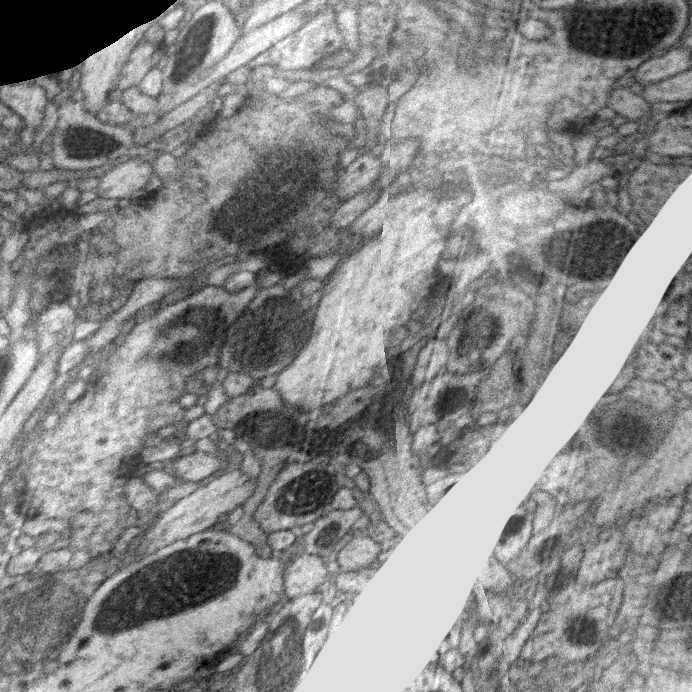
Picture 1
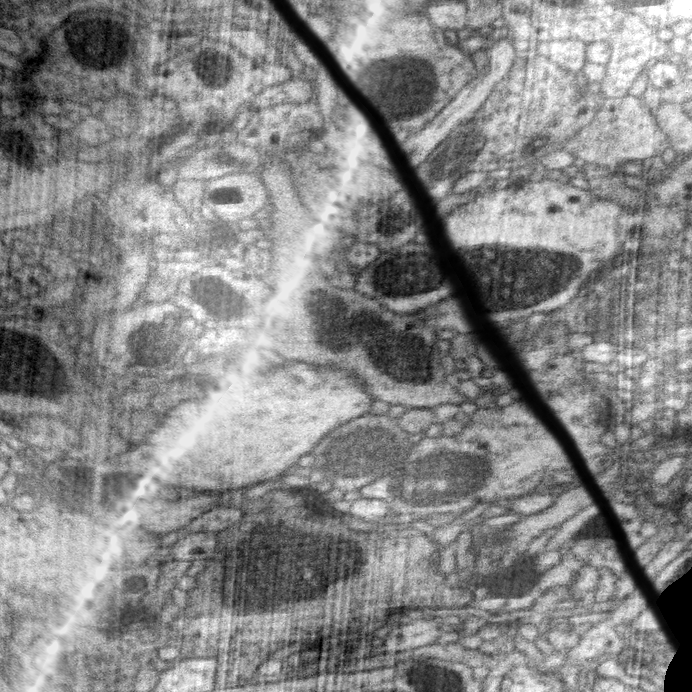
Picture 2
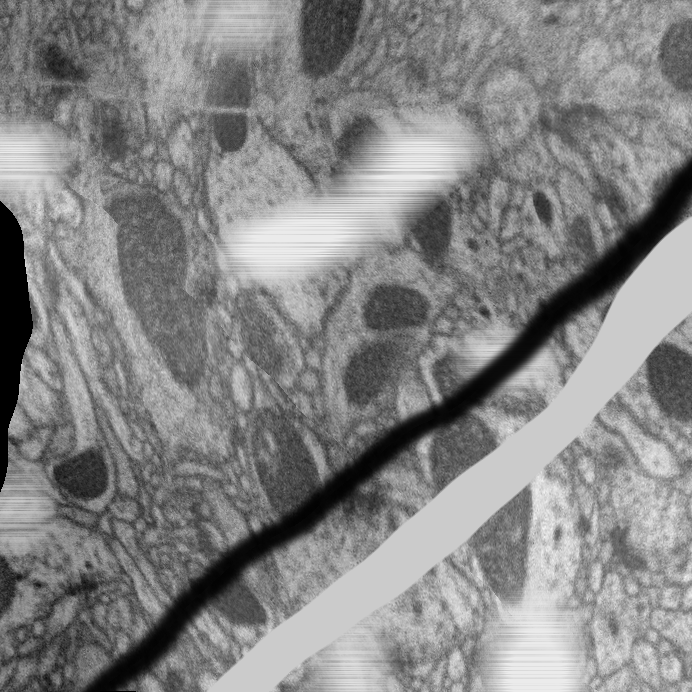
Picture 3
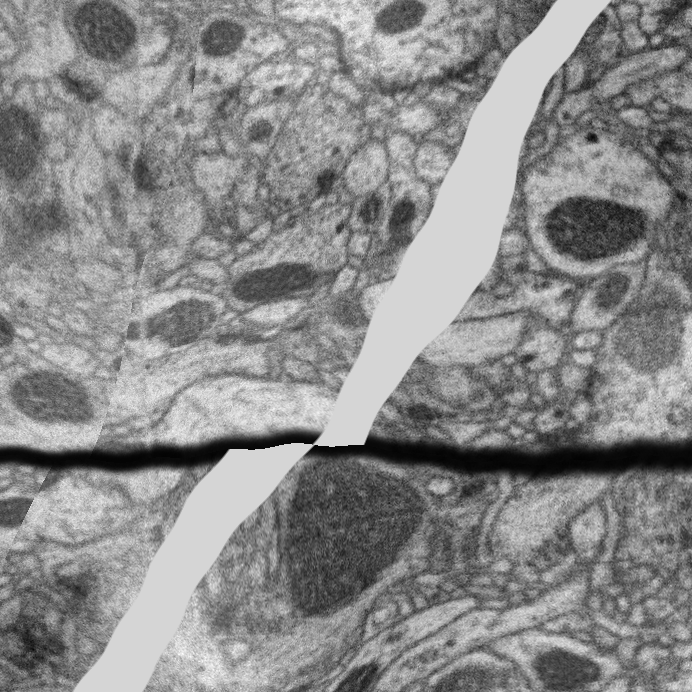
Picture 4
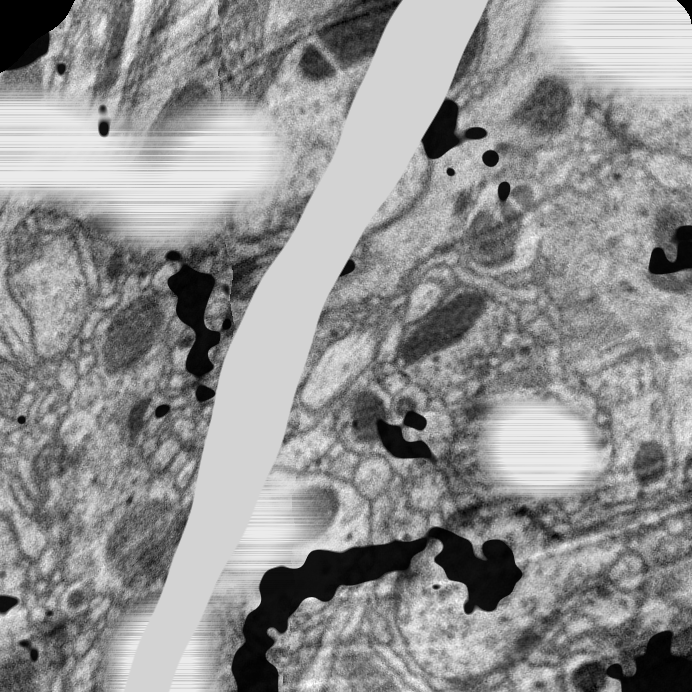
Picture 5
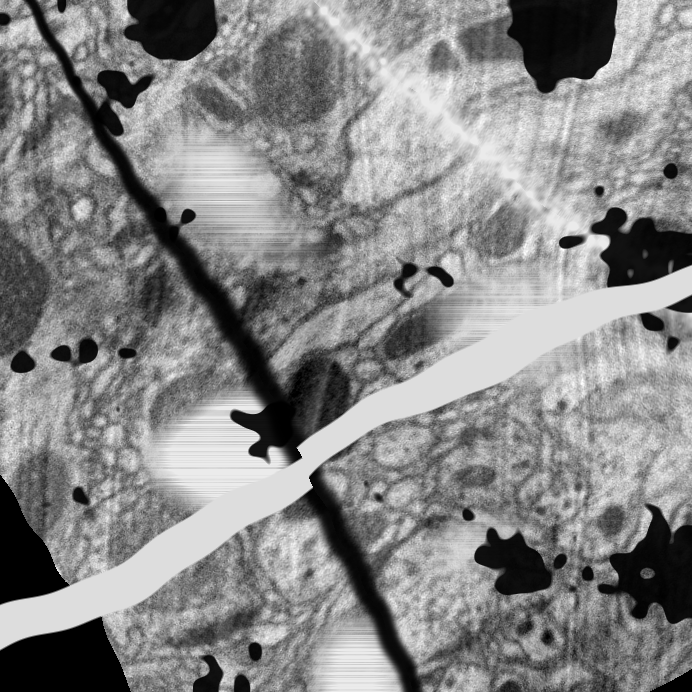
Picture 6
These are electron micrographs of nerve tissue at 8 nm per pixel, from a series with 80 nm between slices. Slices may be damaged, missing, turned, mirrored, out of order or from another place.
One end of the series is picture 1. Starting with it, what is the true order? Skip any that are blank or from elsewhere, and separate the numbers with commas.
1, 2, 3, 4, 5, 6

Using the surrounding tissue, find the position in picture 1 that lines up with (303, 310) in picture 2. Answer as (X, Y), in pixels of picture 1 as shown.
(362, 434)

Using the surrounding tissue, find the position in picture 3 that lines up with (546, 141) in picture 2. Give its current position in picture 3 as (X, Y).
(616, 553)

